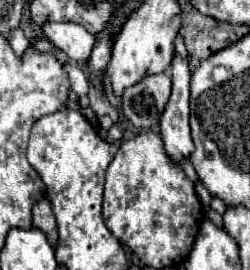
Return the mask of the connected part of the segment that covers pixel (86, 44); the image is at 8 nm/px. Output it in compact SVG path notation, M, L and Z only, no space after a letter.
M50 22L42 26L44 34L68 54L74 62L88 62L90 52L96 44L96 36L74 22Z

